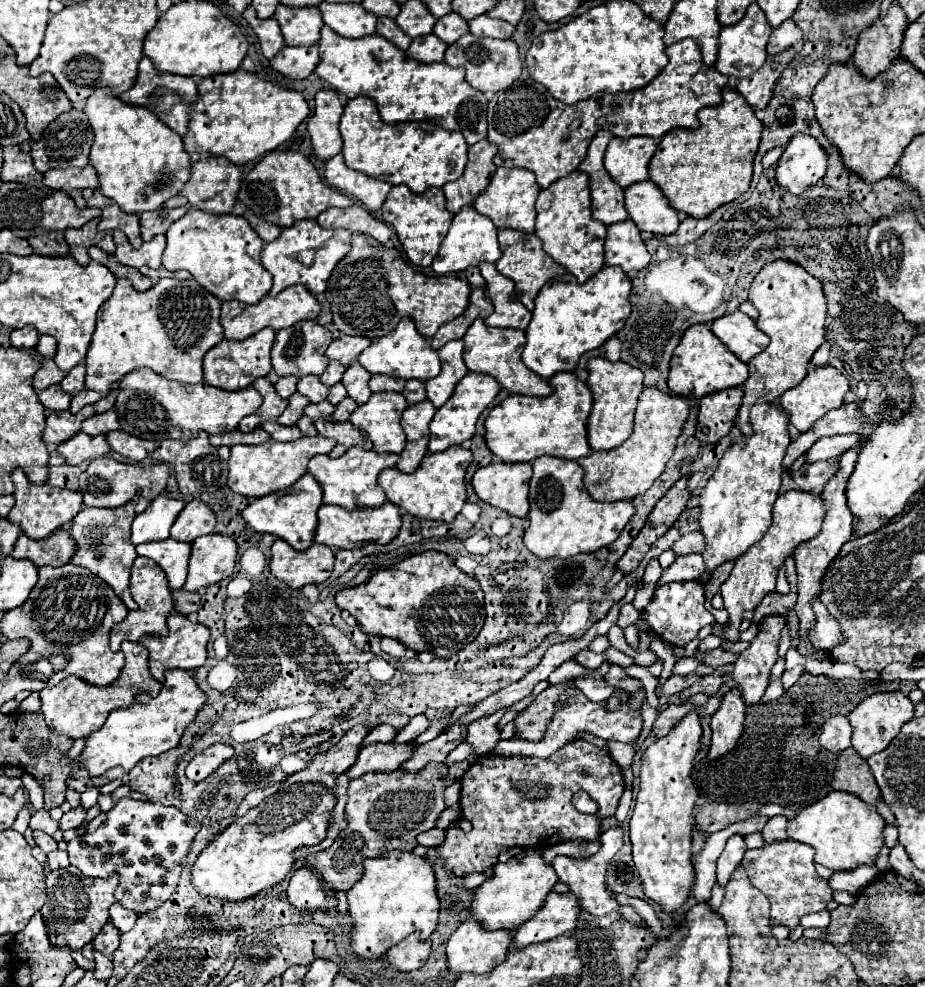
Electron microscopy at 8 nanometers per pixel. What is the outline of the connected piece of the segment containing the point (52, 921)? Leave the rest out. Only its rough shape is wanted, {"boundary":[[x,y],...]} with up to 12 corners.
{"boundary":[[46,874],[50,942],[82,950],[108,922],[120,876]]}

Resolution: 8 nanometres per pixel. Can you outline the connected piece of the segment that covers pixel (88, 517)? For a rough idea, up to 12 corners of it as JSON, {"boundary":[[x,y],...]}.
{"boundary":[[134,502],[84,508],[70,524],[72,564],[114,588],[128,610]]}

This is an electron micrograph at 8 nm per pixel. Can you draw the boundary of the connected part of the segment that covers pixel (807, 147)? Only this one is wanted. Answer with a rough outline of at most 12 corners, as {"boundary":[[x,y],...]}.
{"boundary":[[796,134],[776,166],[776,180],[792,194],[814,186],[828,152]]}

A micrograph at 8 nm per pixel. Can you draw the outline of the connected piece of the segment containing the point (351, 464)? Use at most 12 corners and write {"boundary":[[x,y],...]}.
{"boundary":[[352,446],[336,460],[316,454],[308,472],[324,504],[378,508],[376,478],[398,454]]}

